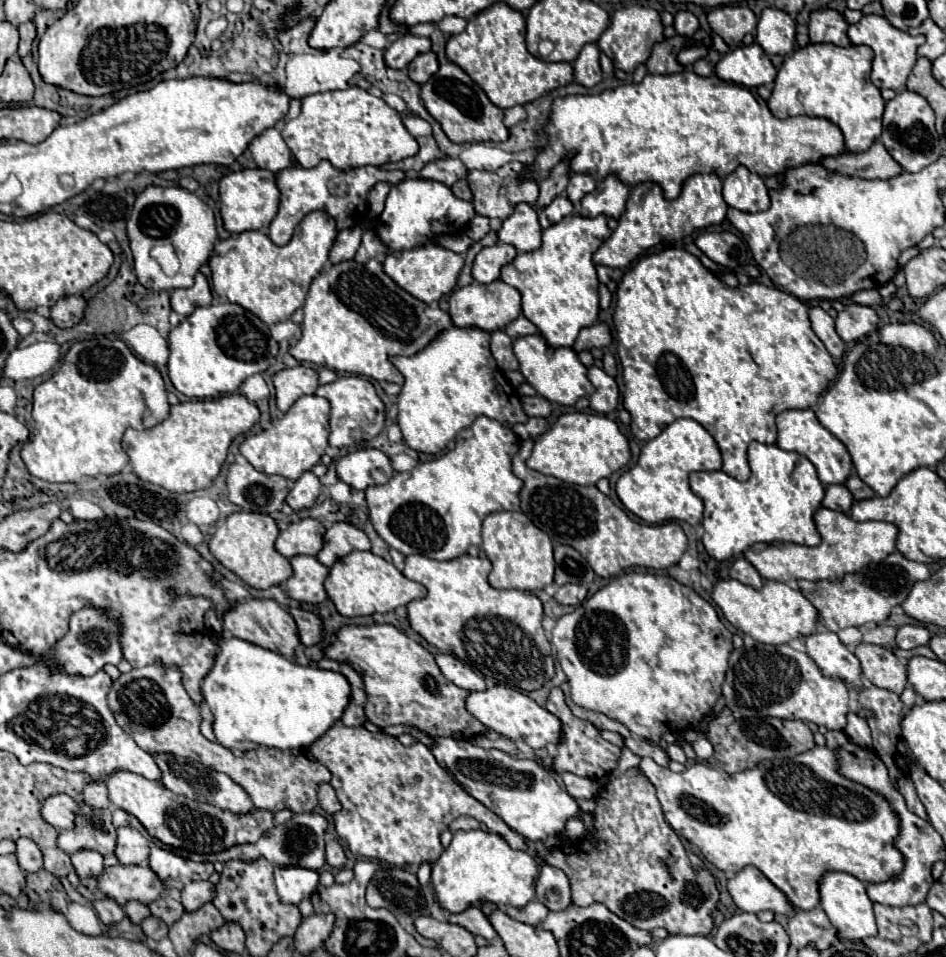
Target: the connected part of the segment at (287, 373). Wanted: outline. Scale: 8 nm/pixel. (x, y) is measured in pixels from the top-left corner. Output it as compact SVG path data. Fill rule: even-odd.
M297 365L293 369L283 369L273 375L273 385L277 391L277 407L279 411L287 411L301 395L315 393L319 387L317 371L305 365Z

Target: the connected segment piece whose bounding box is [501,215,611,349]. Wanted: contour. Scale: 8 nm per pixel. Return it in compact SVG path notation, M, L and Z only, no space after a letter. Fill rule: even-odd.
M569 215L561 223L543 231L543 245L537 251L519 253L513 263L501 267L501 281L521 293L523 315L537 325L551 349L573 347L577 333L583 327L597 323L599 295L593 253L611 235L605 215L583 217Z

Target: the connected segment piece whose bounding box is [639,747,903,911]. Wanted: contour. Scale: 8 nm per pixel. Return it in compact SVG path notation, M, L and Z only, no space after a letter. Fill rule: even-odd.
M813 747L809 753L801 753L793 759L761 761L757 767L733 777L705 763L693 763L685 773L673 773L669 767L659 767L649 757L641 759L639 771L655 785L667 823L691 845L697 845L711 865L727 873L737 873L747 865L755 865L781 893L785 893L797 911L819 905L817 887L821 875L827 871L845 871L863 883L877 883L903 869L903 857L893 847L893 839L899 833L897 815L883 797L839 775L835 753L827 747Z

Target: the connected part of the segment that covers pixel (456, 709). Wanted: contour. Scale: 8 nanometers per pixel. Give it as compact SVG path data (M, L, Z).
M343 625L335 633L335 641L325 647L323 653L339 663L349 663L361 675L367 693L365 715L379 727L405 723L415 725L433 737L451 735L455 739L473 739L475 735L485 733L485 727L465 709L469 691L445 679L433 655L393 625Z

